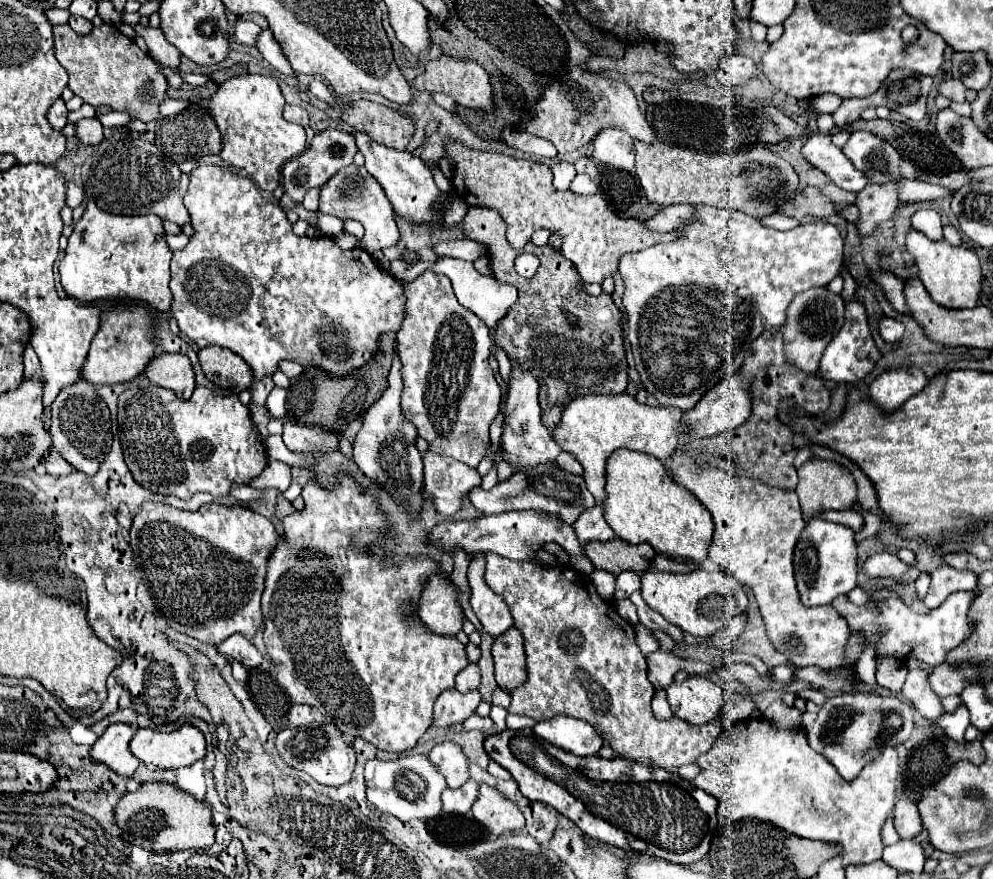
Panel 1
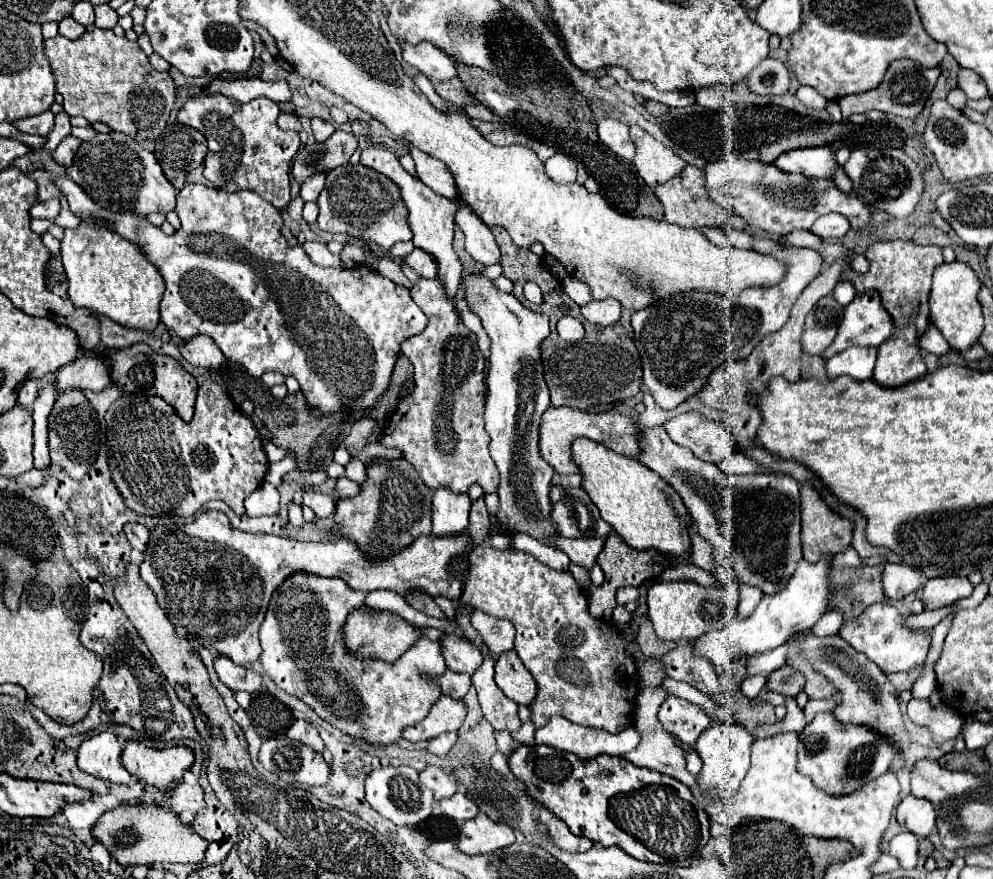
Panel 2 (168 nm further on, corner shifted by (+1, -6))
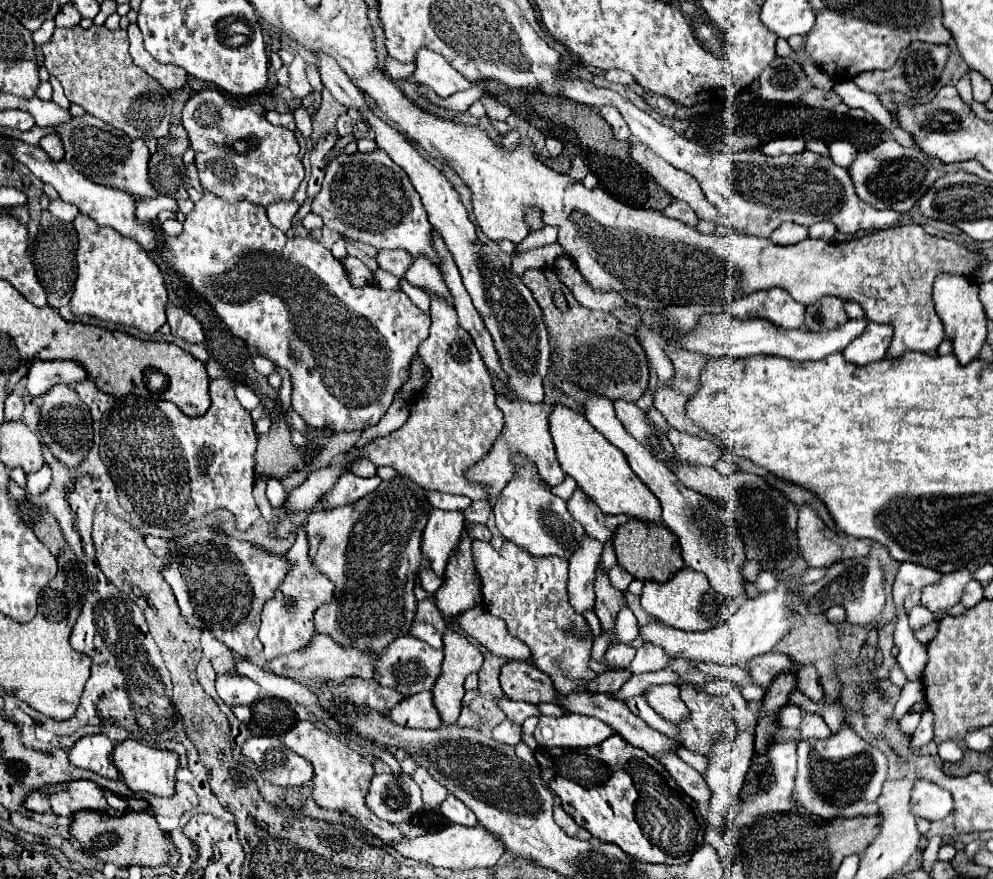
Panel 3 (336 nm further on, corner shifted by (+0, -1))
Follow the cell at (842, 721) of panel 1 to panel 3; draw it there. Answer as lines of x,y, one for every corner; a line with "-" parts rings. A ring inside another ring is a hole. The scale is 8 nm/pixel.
849,724
843,726
841,732
833,734
827,740
803,740
797,746
799,768
795,776
795,792
793,798
801,808
821,818
853,818
867,812
881,794
881,786
887,776
887,758
879,748
871,748

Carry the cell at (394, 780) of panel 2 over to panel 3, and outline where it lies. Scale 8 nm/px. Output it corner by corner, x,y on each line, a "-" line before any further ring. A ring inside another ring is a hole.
377,774
373,776
365,804
377,818
401,824
421,810
423,800
411,776
395,778
393,774

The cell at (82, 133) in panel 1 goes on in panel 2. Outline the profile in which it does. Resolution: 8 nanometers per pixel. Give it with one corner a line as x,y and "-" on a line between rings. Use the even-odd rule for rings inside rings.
68,135
54,151
54,159
60,163
60,165
66,165
70,167
72,165
72,159
76,155
76,149
80,149
80,139
74,137
74,135

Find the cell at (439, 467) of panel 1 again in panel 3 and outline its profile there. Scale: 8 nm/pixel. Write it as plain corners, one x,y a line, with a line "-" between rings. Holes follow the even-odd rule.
431,510
429,514
421,540
421,554
441,580
445,580
449,558
457,552
457,544
461,542
463,522
465,518
459,510

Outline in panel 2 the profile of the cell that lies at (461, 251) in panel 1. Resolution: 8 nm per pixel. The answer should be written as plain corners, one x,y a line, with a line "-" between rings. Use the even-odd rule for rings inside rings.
414,249
410,255
406,255
404,263
412,267
420,277
430,277
430,279
436,277
436,261
432,261
432,257
428,257
420,249

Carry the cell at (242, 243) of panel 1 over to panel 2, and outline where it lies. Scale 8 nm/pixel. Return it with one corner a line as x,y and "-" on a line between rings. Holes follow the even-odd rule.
58,177
56,179
56,185
60,187
60,191
66,195
68,203
70,203
70,209
74,213
78,213
82,219
86,217
98,217
98,219
106,219
110,223
112,229
116,229
122,237
126,237
128,241
136,241
142,251
148,255
148,259
160,269
160,275
164,277
166,281
166,291
164,291
164,297
162,297
162,305
160,305
160,321
162,325
176,333
182,341
190,341
192,337
196,335
206,335
210,337
218,347
220,351
226,355
226,359
238,363
242,369
246,369
248,375
252,375
254,379
262,379
264,373
268,371
280,371
282,375
294,375
306,395
306,401
310,407
316,409
318,415
330,415
334,411
340,411
342,407
348,407
350,409
350,415
352,417
360,417
362,415
362,409
368,411
372,409
372,405
376,403
376,399
384,393
384,389
388,387
388,381
390,381
390,375
392,375
392,367
396,363
396,357
400,353
400,343
416,333
422,333
422,329
426,327
426,315
418,309
418,305
412,301
410,297
410,291
402,285
396,285
394,281
378,275
374,269
366,267
366,265
356,265
352,269
344,269
344,267
322,267
322,265
316,265
310,261
310,257
304,253
304,249
300,245
296,247
290,247
286,237
282,235
282,215
280,211
264,201
260,195
252,193
252,191
236,191
236,193
224,193
222,189
216,189
216,187
208,187
208,185
202,185
202,183
186,183
184,189
178,193
178,205
176,205
176,213
182,221
180,229
174,233
174,235
164,235
162,229
150,225
146,221
146,217
140,217
136,213
110,213
108,209
102,209
100,205
96,205
70,177

